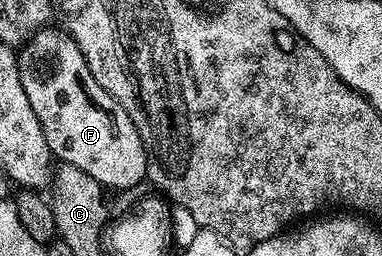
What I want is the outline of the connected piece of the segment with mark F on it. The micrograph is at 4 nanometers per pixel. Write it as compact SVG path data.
M59 27L40 29L39 32L31 34L26 44L18 50L17 56L21 87L25 87L29 107L33 107L41 123L41 131L52 154L62 164L71 164L91 175L104 190L122 191L140 184L149 165L149 158L145 155L145 147L141 143L141 135L137 135L137 127L133 127L133 119L129 119L121 103L111 96L108 89L101 87L97 79L93 79L85 57L81 55L74 39Z

